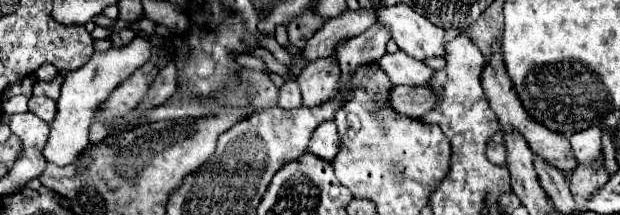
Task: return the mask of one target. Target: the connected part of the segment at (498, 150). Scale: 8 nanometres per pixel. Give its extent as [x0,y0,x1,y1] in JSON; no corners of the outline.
[486,130,504,166]

